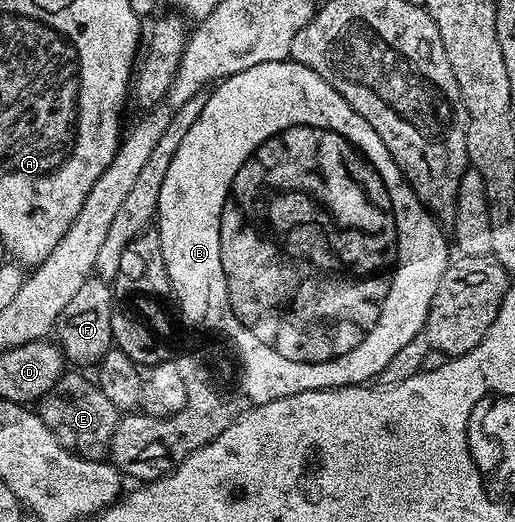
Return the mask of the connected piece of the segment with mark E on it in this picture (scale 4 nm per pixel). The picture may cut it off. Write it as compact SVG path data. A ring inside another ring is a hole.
M76 371L65 372L57 385L45 397L40 398L38 416L42 419L42 423L46 423L46 427L55 435L60 445L66 446L74 453L79 453L87 461L103 461L108 457L110 439L116 431L116 424L122 420L121 410L116 409L114 403L110 403L110 399L106 399L106 395L102 395L100 386L96 384L95 380L88 378L87 381L86 378L79 377L78 374L72 372Z

